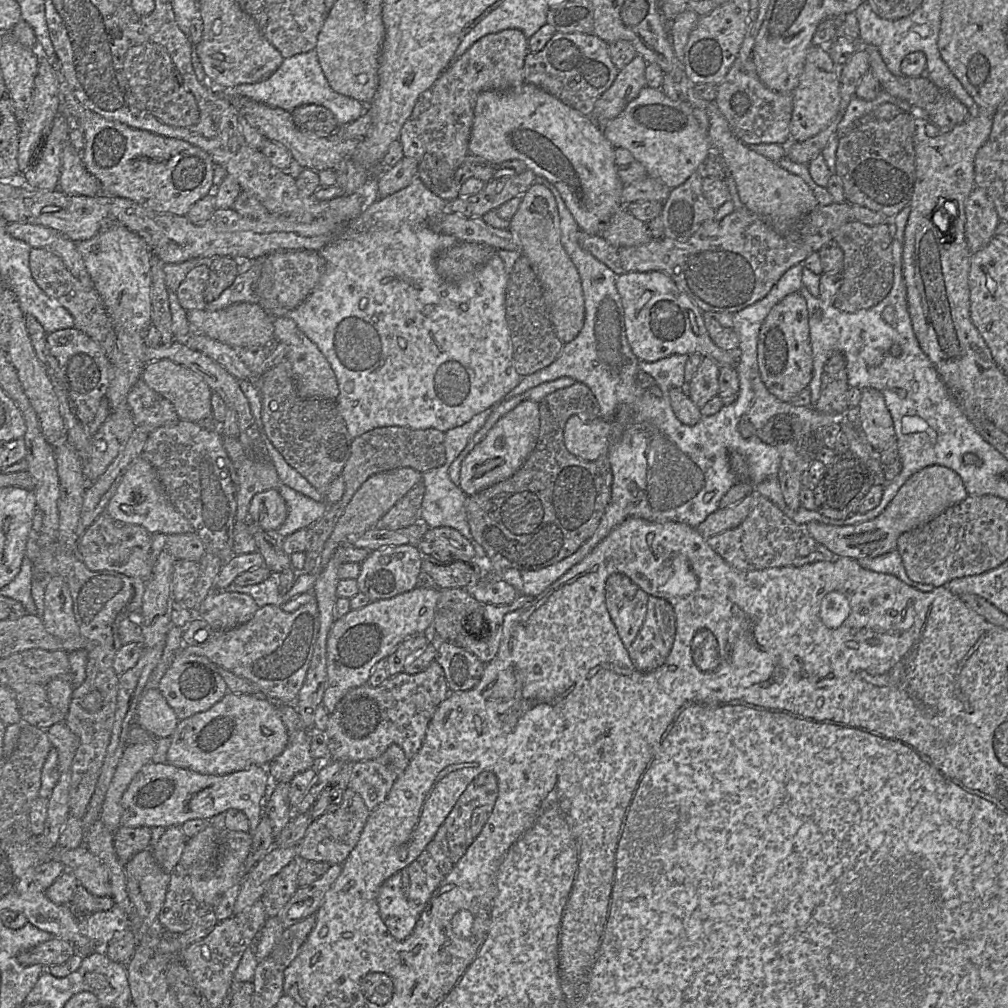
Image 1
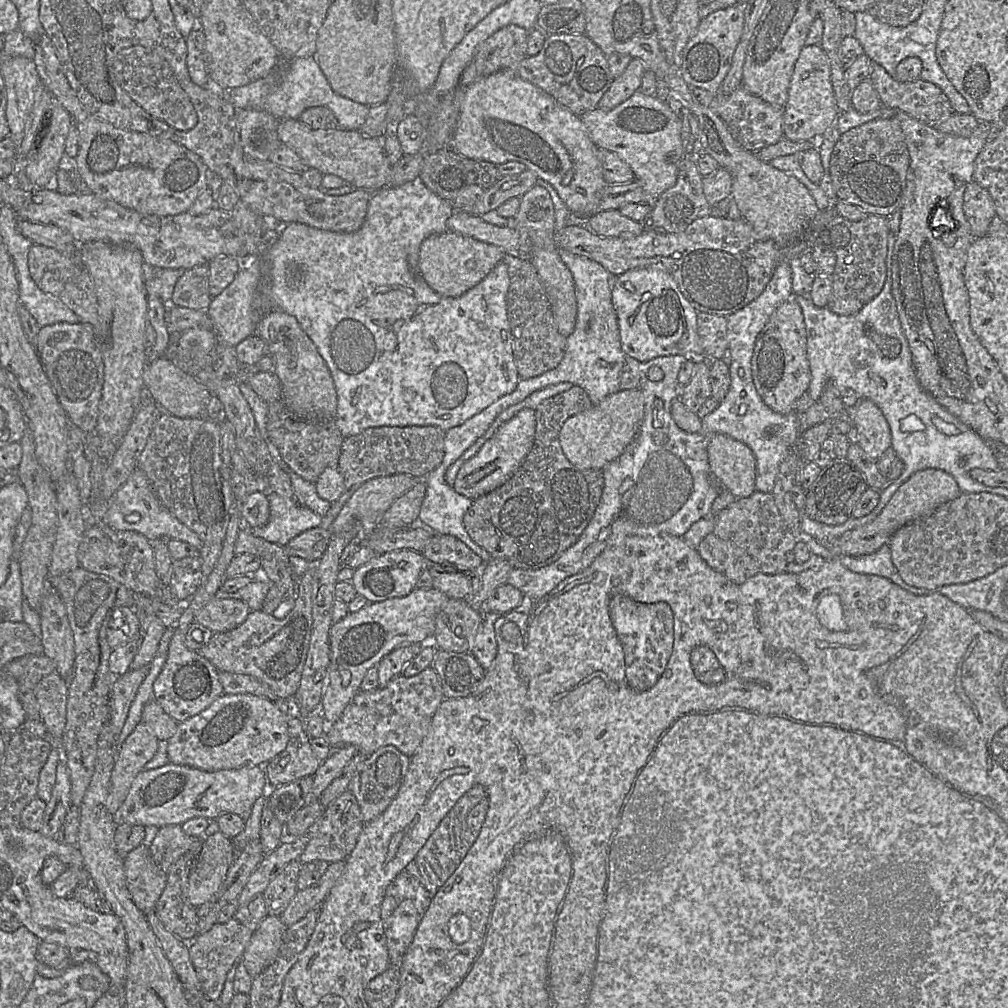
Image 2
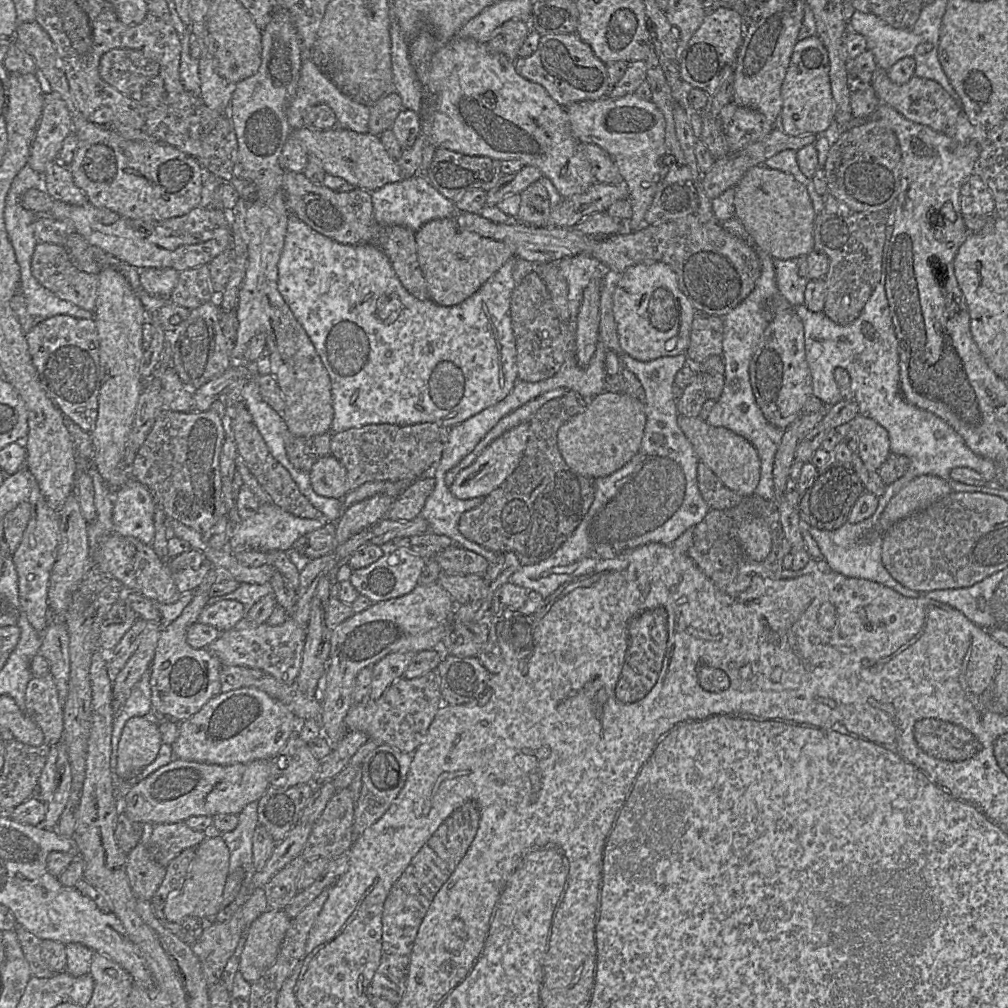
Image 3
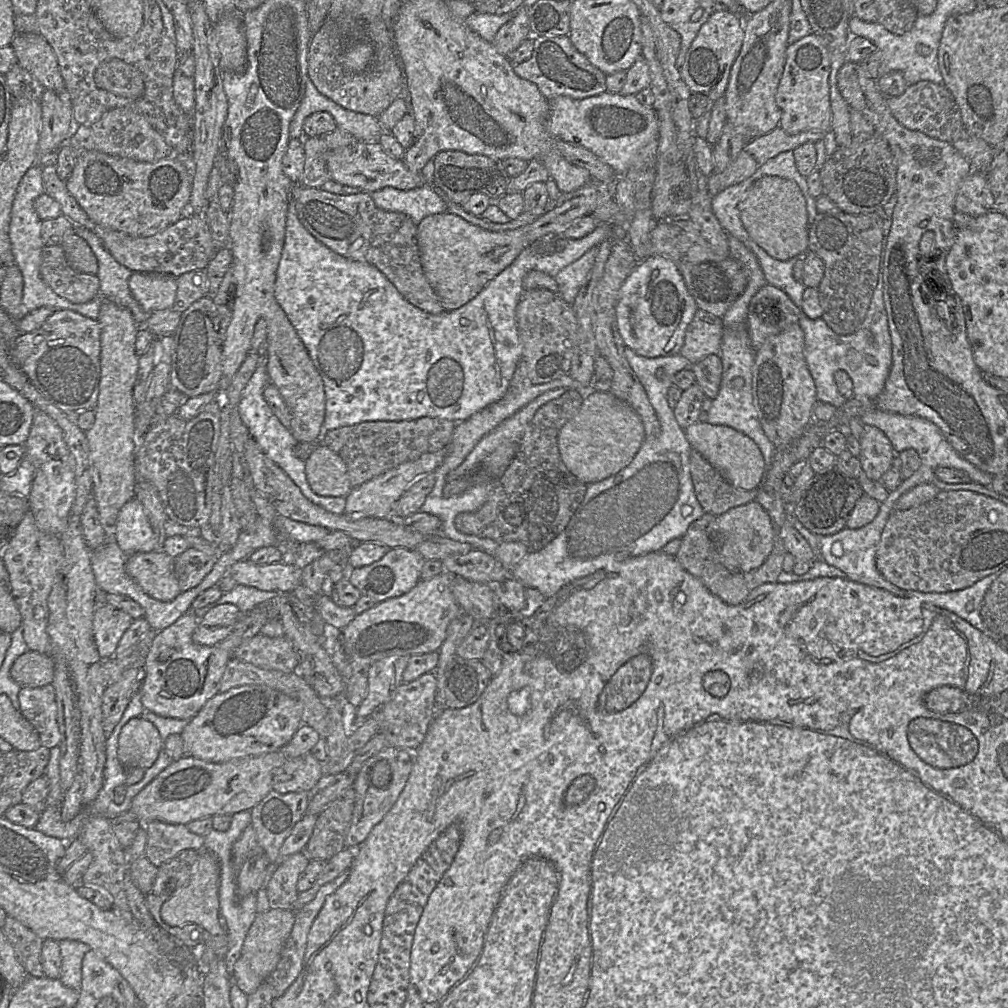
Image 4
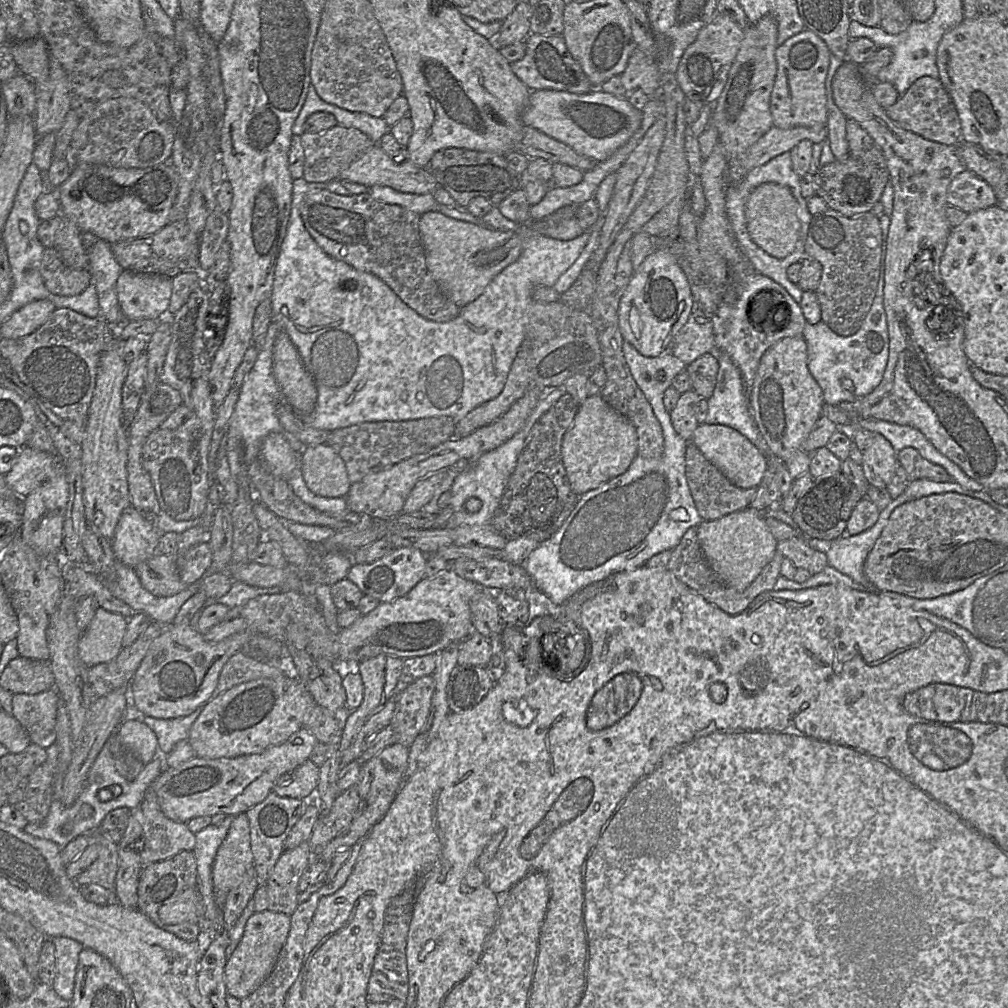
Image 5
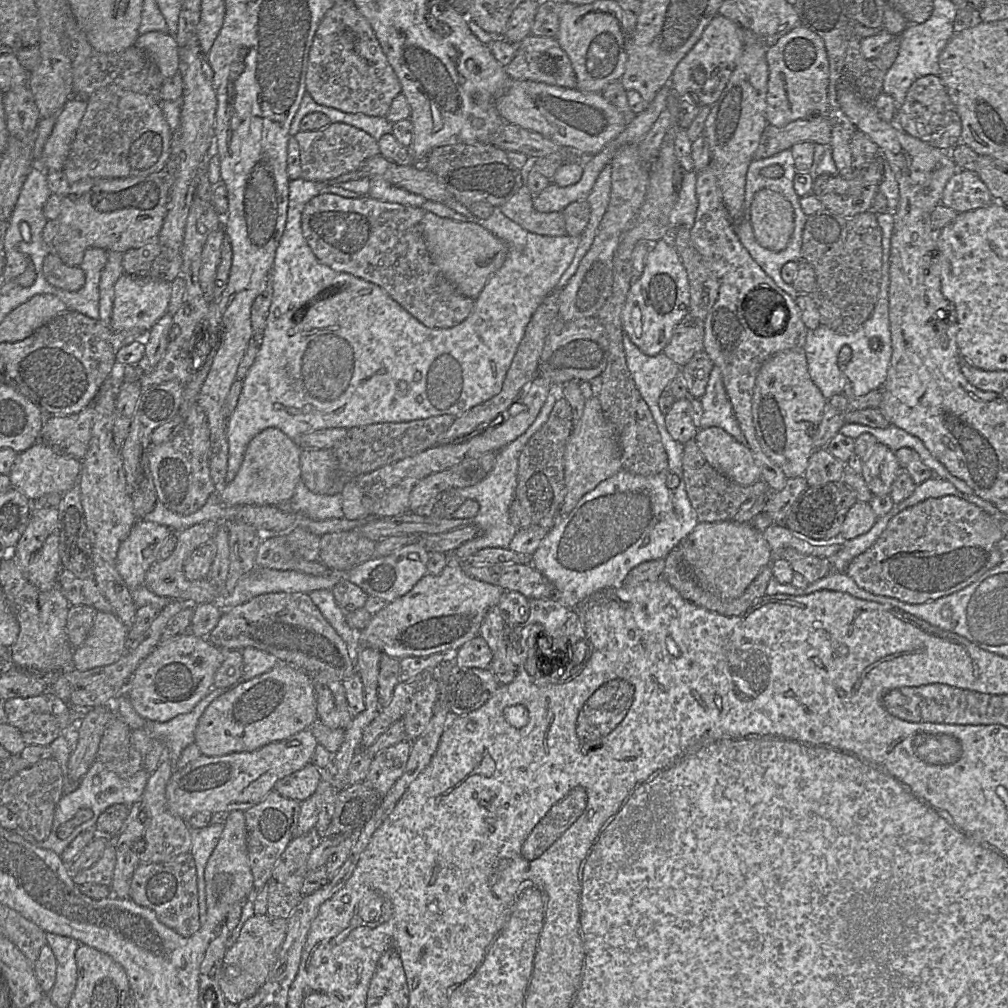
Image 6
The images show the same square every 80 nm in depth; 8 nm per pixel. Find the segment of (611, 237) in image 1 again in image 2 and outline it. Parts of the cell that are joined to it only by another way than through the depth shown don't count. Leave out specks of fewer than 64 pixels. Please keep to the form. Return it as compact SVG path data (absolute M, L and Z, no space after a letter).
M618 209L591 215L584 225L601 237L637 236L644 231L642 222L622 215Z

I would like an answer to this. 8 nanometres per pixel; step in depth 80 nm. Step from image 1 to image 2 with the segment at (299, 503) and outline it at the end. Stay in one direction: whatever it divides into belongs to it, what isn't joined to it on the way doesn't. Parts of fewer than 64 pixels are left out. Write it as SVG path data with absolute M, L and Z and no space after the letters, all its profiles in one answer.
M276 493L267 495L270 515L266 525L252 528L252 534L270 543L285 547L302 532L320 527L323 517L310 508Z

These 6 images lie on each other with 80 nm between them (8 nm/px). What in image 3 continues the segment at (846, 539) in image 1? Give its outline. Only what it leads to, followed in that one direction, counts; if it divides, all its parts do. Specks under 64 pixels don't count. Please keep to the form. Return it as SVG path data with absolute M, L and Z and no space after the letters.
M921 475L906 484L887 504L878 524L883 535L898 521L922 510L952 492L948 482L933 475Z

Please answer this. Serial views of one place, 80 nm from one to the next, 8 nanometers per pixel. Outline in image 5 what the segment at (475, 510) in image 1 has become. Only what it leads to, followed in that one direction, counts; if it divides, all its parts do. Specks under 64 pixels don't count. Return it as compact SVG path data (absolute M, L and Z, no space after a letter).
M569 394L563 395L533 425L519 454L492 526L508 541L529 537L542 543L549 539L575 508L579 497L572 490L562 461L561 447L565 432L572 425L580 405Z

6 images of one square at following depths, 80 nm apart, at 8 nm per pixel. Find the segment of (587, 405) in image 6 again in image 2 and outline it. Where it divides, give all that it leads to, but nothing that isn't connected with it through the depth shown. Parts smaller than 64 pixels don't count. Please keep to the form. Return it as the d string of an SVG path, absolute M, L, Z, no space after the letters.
M640 389L619 391L589 410L566 420L559 433L561 449L568 461L582 470L602 470L617 459L636 437L644 418Z

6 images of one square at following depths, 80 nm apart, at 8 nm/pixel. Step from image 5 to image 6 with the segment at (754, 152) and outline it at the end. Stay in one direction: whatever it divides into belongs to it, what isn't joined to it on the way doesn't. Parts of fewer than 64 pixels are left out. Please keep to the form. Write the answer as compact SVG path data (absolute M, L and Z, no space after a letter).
M828 116L795 120L783 127L767 125L753 159L772 157L784 150L791 150L793 145L804 141L821 145L830 144L831 125Z

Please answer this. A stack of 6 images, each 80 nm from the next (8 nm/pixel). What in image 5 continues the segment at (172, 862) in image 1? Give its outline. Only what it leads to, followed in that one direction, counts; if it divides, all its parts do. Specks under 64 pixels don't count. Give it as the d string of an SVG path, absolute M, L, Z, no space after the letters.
M151 786L139 808L144 833L144 846L140 852L142 865L166 860L181 851L193 851L195 834L186 823L173 821L163 814Z

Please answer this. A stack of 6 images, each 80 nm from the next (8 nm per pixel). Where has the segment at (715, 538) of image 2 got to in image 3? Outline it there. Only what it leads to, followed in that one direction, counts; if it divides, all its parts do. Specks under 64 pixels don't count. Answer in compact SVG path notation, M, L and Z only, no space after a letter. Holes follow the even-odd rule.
M699 461L697 466L697 482L700 493L710 508L704 519L693 527L693 543L687 551L688 556L699 569L721 591L731 596L738 596L745 591L755 576L772 580L781 579L783 559L791 553L792 546L785 537L780 513L774 501L765 500L755 494L742 497L728 489L702 461ZM747 517L760 518L770 530L772 548L762 562L751 560L739 541L737 530L739 524Z

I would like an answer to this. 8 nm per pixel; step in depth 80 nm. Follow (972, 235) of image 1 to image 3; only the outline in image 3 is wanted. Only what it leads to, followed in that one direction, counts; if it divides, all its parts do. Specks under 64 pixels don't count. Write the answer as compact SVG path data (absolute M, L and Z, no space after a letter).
M976 172L961 187L960 206L963 216L994 215L993 194Z

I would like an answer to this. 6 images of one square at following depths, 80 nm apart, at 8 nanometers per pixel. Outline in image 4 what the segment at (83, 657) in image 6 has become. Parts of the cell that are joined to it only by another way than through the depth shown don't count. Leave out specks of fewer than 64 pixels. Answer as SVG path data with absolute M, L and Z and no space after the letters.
M105 604L94 612L93 616L93 637L94 642L102 660L114 656L116 648L133 622L132 617Z

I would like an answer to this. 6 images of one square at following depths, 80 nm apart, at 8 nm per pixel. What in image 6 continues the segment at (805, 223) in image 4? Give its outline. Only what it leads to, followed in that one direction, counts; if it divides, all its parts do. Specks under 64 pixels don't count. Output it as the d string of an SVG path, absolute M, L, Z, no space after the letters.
M761 189L750 207L750 223L757 242L774 252L786 248L794 231L794 209L780 193Z

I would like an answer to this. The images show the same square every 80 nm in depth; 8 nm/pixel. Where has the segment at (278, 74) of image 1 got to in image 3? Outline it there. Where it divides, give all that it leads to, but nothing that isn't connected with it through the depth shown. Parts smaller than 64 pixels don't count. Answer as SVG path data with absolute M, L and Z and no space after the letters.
M304 57L302 61L296 94L286 111L287 122L290 126L290 129L296 130L302 128L303 112L307 108L318 104L327 105L333 111L337 120L337 127L341 129L351 130L360 134L368 133L370 108L366 105L357 103L344 95L330 80L330 78L321 71L321 69L313 60Z

